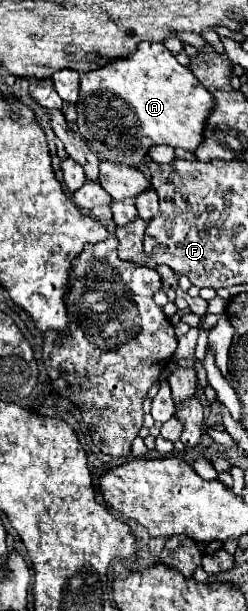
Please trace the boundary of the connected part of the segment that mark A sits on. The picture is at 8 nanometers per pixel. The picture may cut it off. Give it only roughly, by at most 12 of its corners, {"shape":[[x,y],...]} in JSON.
{"shape":[[162,43],[82,73],[100,159],[194,153],[214,99]]}

